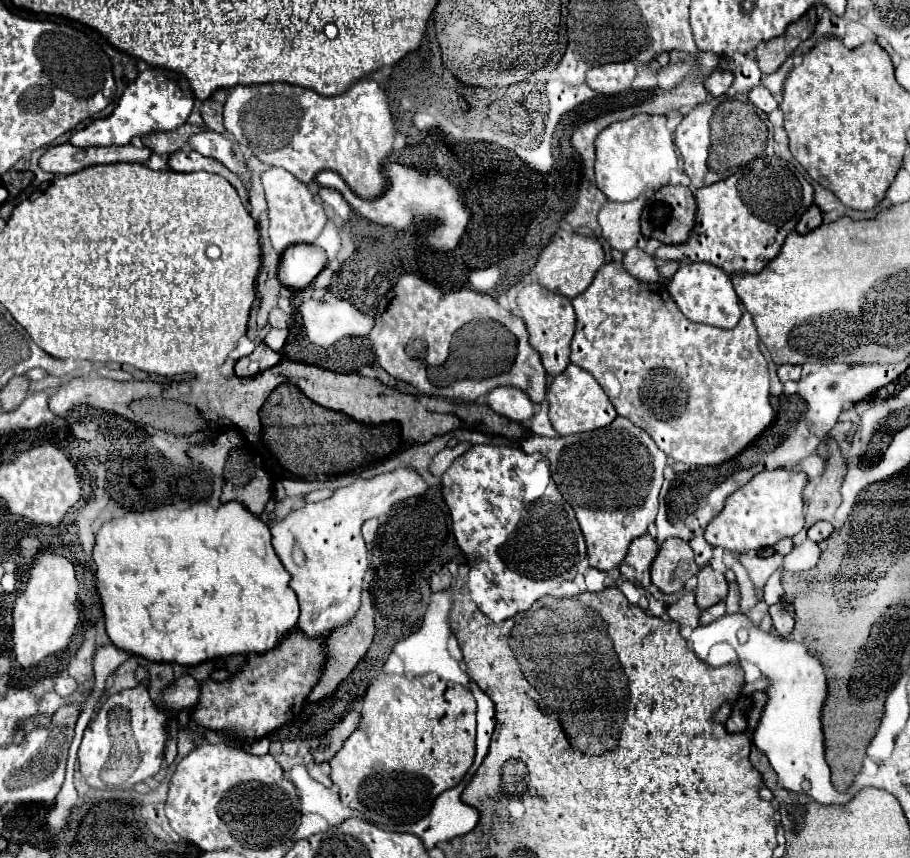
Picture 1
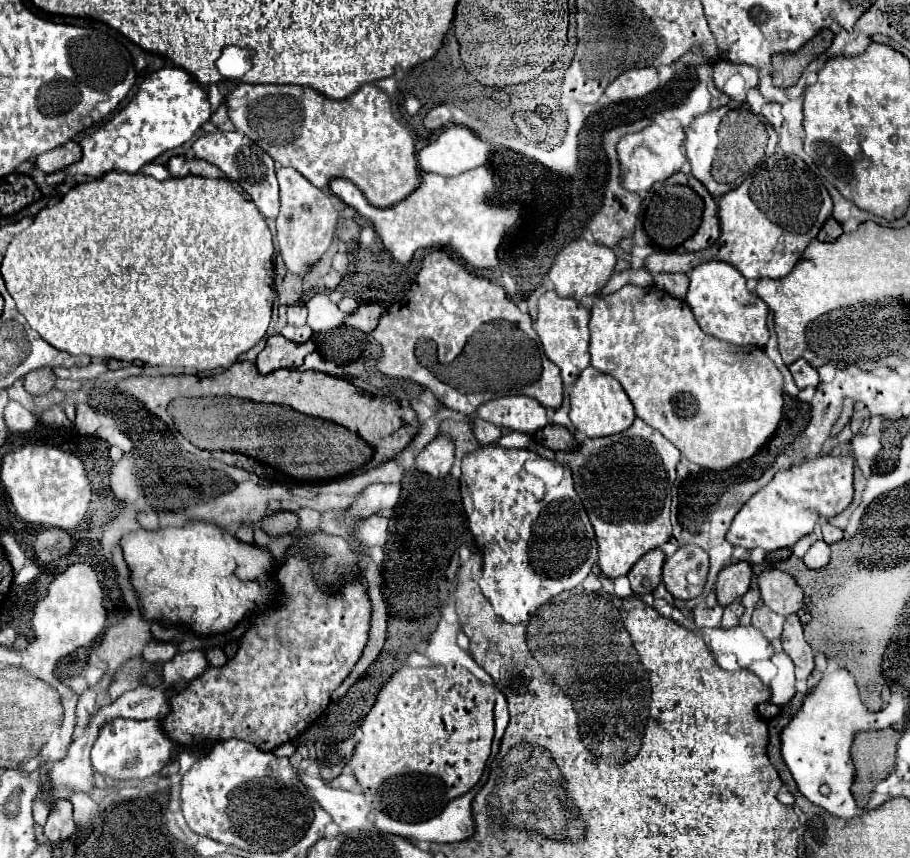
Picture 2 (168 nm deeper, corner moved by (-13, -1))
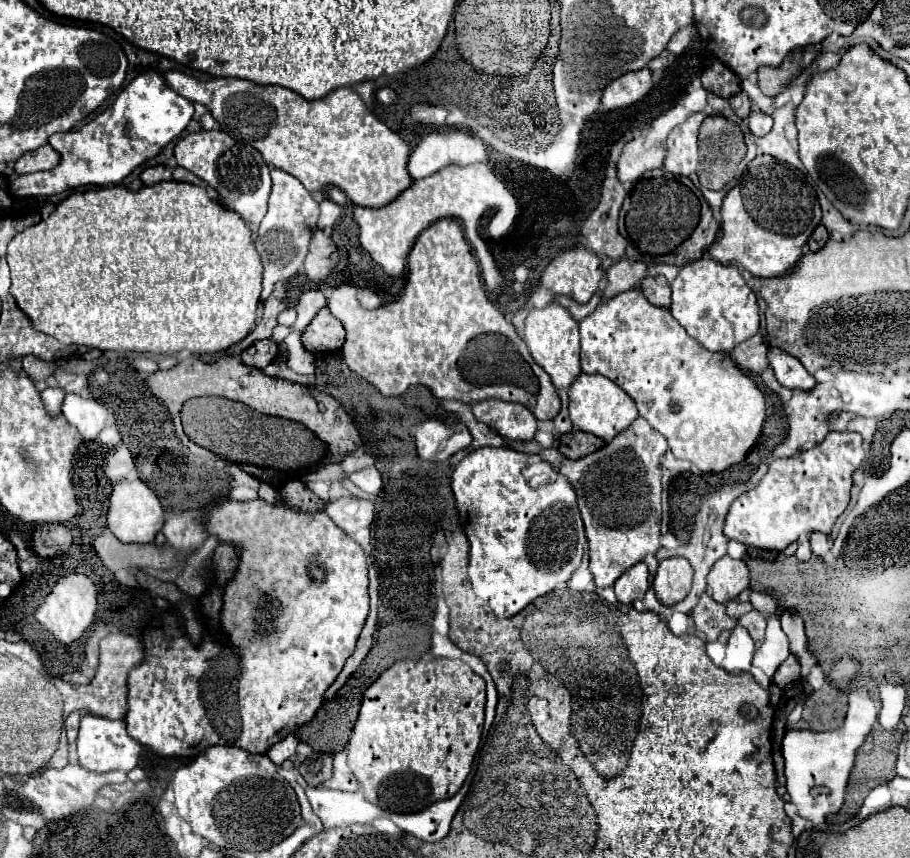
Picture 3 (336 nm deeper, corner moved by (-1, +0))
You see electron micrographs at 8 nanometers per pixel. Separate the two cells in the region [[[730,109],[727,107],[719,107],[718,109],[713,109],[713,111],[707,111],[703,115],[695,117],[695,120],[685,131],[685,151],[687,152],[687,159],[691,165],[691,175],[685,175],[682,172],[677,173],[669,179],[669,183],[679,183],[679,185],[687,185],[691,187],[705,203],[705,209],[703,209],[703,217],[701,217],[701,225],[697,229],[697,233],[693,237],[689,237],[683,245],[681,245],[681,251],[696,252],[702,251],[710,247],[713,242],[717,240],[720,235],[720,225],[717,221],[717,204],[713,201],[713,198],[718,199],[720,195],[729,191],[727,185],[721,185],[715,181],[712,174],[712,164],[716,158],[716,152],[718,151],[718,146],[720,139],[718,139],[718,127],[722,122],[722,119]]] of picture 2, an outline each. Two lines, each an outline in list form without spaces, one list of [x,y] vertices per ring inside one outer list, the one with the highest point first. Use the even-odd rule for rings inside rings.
[[[721,106],[707,111],[695,117],[685,131],[685,151],[691,165],[691,175],[698,179],[715,199],[729,191],[729,187],[715,181],[712,174],[712,164],[720,142],[718,127],[729,110]]]
[[[682,172],[677,173],[669,179],[669,183],[679,183],[679,185],[687,185],[691,187],[705,203],[705,209],[703,209],[703,217],[701,217],[701,225],[697,229],[697,233],[693,237],[689,237],[683,245],[681,245],[681,251],[696,252],[702,251],[710,247],[713,242],[717,240],[720,235],[720,225],[717,221],[717,204],[713,201],[712,195],[703,186],[698,179],[695,179],[693,175],[685,175]]]

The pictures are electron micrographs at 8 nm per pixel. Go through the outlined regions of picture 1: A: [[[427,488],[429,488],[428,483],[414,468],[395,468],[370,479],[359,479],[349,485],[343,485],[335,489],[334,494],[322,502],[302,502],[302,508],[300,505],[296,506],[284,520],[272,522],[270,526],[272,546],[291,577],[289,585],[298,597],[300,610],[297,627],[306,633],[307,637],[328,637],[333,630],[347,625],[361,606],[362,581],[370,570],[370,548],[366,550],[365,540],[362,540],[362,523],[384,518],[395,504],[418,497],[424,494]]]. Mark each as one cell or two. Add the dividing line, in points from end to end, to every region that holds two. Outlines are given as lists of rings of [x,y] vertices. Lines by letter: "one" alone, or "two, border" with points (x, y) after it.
A: one

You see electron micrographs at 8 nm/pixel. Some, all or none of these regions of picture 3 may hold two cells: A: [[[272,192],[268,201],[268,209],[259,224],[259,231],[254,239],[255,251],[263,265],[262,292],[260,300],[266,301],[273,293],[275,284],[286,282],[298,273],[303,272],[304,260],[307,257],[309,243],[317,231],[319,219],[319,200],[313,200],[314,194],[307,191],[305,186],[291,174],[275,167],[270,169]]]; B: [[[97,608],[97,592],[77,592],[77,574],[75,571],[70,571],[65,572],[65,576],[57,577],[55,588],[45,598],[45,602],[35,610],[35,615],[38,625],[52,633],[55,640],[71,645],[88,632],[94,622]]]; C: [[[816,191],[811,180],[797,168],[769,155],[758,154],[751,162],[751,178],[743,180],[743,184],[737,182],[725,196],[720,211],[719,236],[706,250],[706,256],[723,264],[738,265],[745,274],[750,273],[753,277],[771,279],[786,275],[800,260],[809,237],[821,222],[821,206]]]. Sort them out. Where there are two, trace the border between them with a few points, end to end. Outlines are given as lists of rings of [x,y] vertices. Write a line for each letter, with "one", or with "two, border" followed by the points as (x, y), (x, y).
A: one
B: one
C: one

